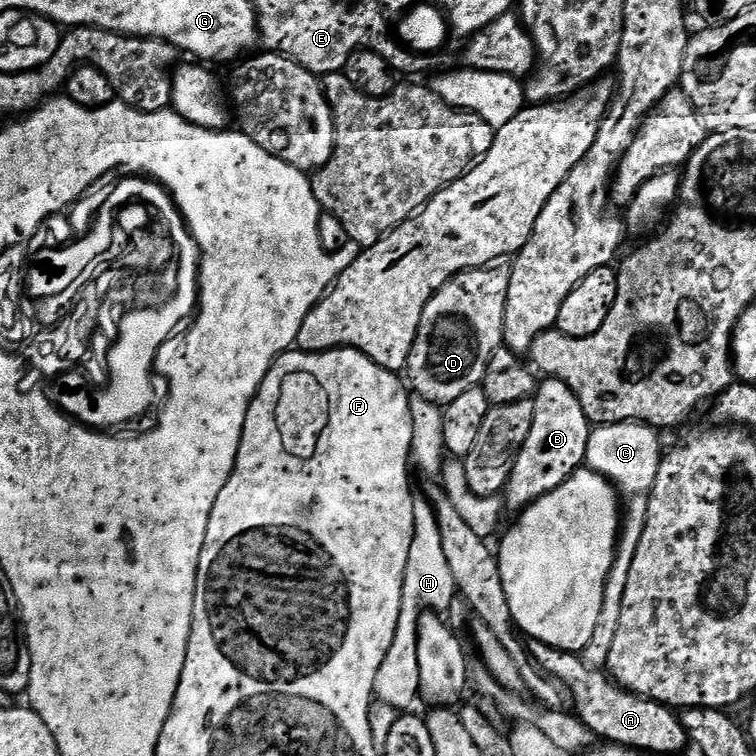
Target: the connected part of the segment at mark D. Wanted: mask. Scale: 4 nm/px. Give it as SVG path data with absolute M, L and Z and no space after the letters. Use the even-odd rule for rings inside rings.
M504 266L460 272L426 302L406 369L407 383L415 395L443 406L454 402L464 391L483 385L486 366L490 366L494 350L504 343L510 271L500 267Z

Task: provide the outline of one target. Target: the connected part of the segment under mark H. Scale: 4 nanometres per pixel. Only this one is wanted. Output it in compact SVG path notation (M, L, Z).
M413 495L414 502L414 538L410 541L410 554L406 557L406 574L402 586L402 610L398 614L398 630L394 630L394 642L390 650L386 650L386 659L382 666L378 666L378 678L376 679L375 699L382 704L392 704L398 710L408 710L412 703L417 703L420 695L420 683L418 682L418 622L426 610L437 614L447 613L447 608L452 603L457 603L458 593L454 574L442 551L442 534L438 531L438 520L429 503L427 495Z

